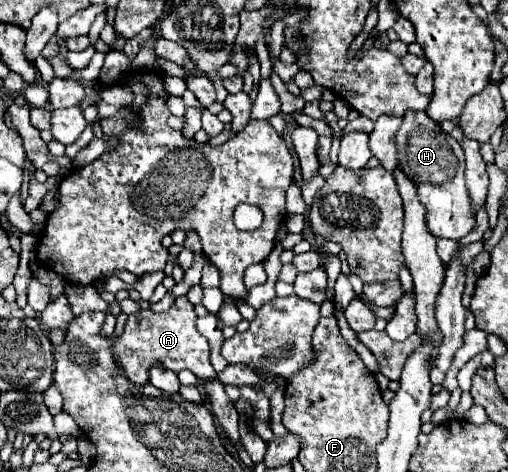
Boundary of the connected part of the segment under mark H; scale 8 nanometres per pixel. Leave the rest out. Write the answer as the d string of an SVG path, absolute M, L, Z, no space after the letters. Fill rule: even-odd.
M418 111L404 115L402 127L396 133L396 145L400 169L412 181L416 181L420 201L428 211L428 231L432 231L434 237L446 237L454 241L468 235L474 229L476 219L464 183L464 153L460 143L454 141L450 135L442 133L440 125L432 123L432 119L428 119L426 113Z

